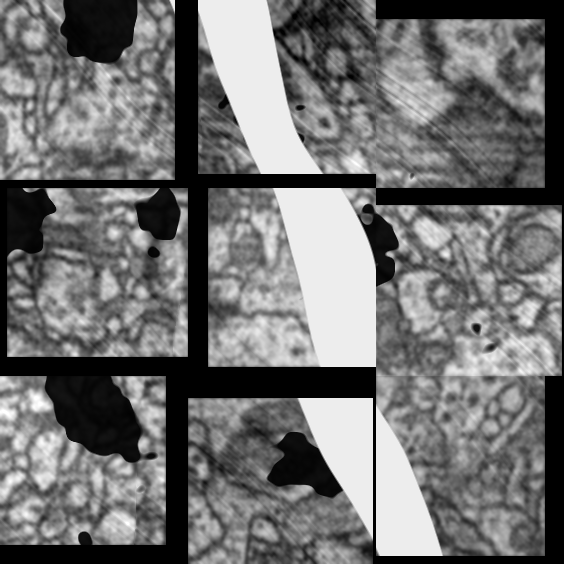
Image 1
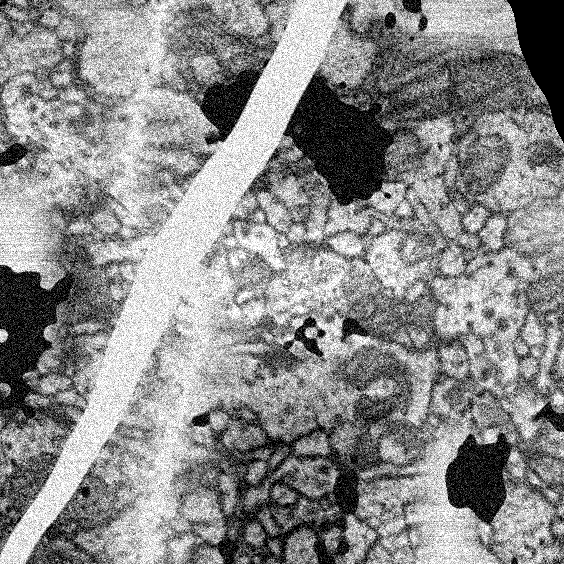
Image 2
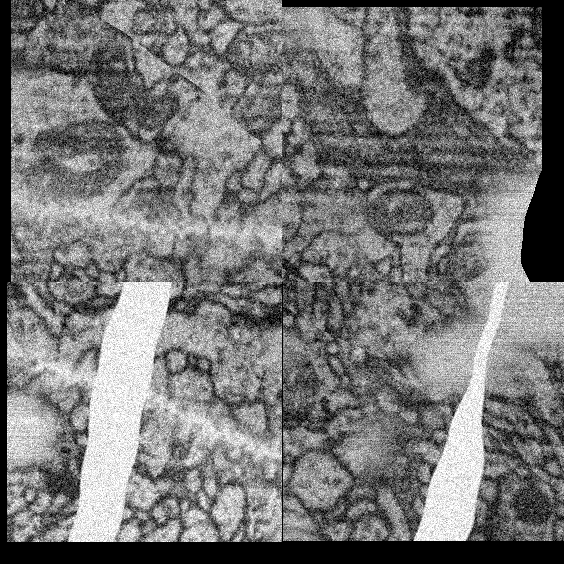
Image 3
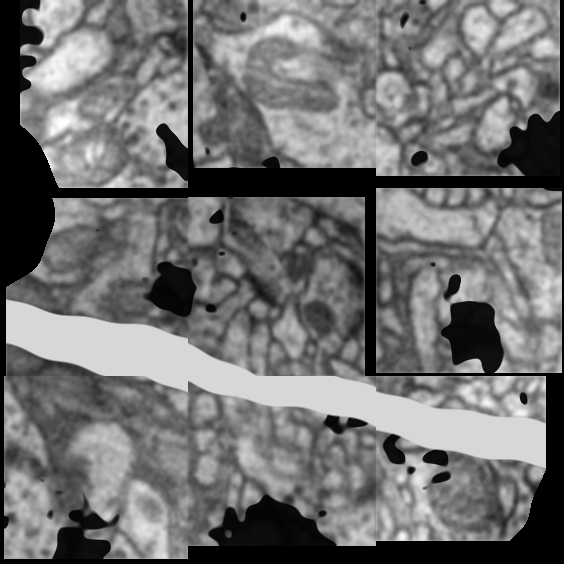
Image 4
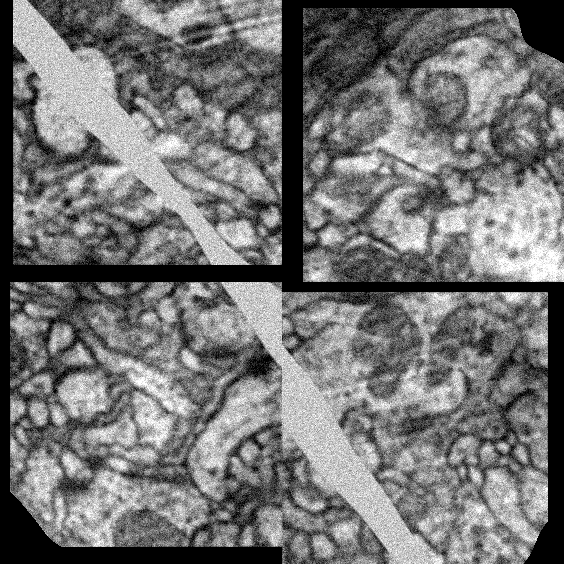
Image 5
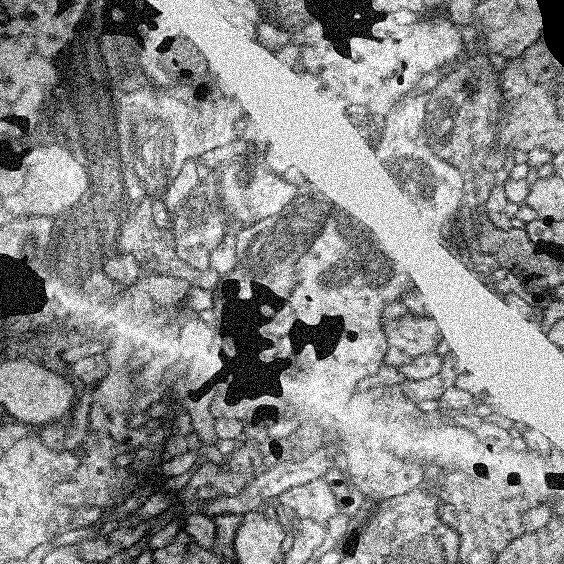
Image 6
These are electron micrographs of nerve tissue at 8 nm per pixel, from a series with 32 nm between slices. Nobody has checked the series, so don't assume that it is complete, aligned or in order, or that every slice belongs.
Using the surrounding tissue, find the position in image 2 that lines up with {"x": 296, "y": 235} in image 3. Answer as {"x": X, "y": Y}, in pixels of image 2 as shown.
{"x": 310, "y": 215}

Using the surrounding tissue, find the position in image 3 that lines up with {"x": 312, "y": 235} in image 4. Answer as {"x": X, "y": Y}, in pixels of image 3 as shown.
{"x": 19, "y": 40}

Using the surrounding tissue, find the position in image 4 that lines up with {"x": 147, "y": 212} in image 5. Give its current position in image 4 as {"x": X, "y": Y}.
{"x": 297, "y": 435}

